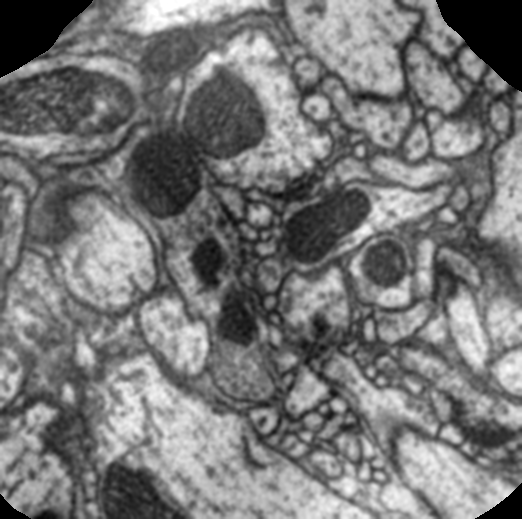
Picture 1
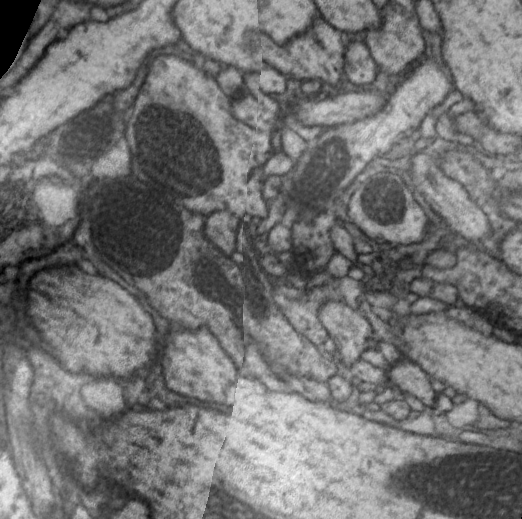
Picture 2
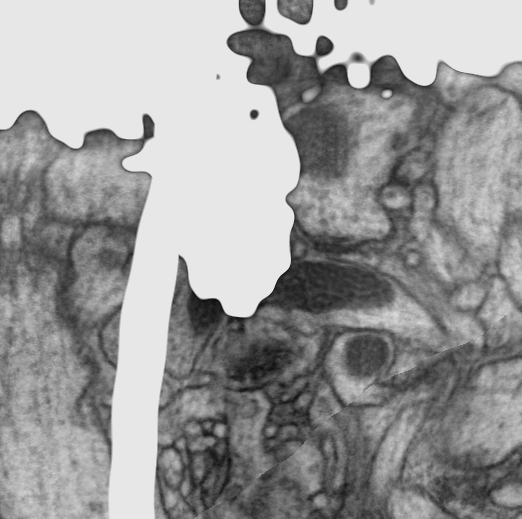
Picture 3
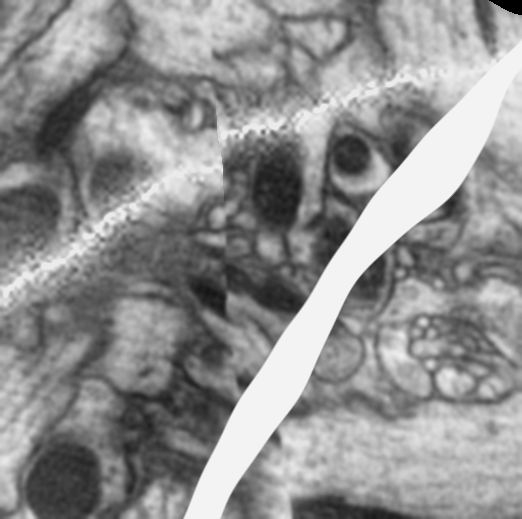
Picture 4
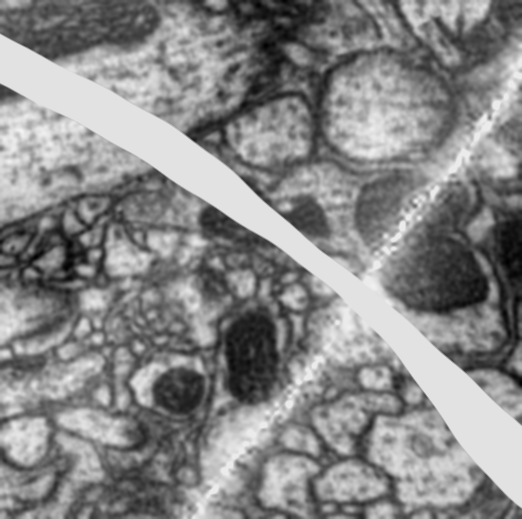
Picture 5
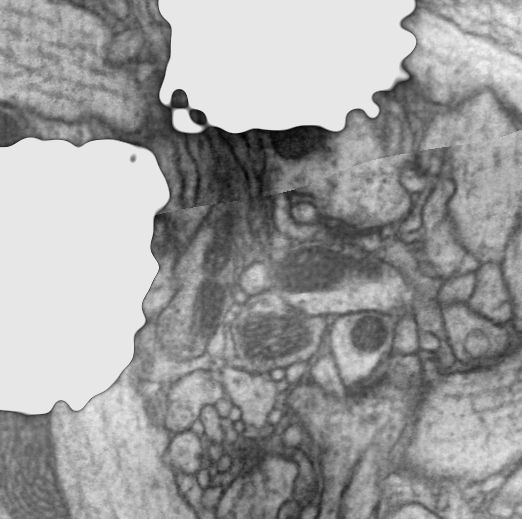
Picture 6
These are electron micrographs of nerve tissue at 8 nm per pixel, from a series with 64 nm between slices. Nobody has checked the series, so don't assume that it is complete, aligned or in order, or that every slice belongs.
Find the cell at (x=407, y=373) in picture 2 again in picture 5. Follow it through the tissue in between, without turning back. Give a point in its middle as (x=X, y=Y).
(x=54, y=257)

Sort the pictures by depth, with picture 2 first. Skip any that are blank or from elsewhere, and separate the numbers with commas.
2, 5, 1, 3, 4, 6

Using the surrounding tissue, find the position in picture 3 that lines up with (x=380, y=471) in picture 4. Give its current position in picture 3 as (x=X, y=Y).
(x=23, y=405)

